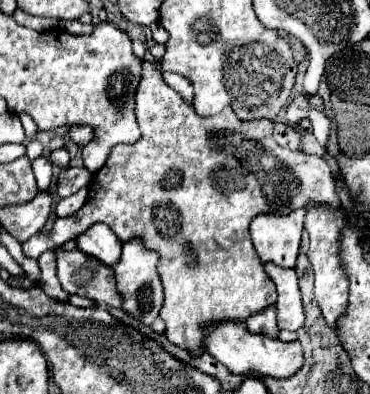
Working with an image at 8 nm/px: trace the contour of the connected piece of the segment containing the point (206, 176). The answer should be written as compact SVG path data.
M149 61L143 63L143 77L141 77L141 83L139 83L139 89L137 89L137 95L135 95L135 109L137 109L137 123L141 127L141 139L135 145L117 145L117 147L113 147L113 151L111 151L111 155L107 159L107 165L93 175L93 181L91 181L91 187L89 187L89 197L87 197L87 203L83 205L83 209L79 209L71 217L57 219L51 235L37 233L29 241L25 241L23 243L23 255L31 257L31 259L37 259L43 251L49 251L49 249L53 249L57 245L63 245L63 243L71 241L71 239L77 239L81 233L85 233L85 229L89 229L95 223L107 223L123 243L137 237L141 243L145 243L145 249L159 253L159 267L157 269L159 269L159 277L161 277L163 289L165 289L165 305L163 305L159 317L165 321L165 337L171 343L175 343L177 347L189 351L193 357L199 357L203 353L203 327L205 325L223 323L223 321L241 321L243 323L253 313L259 313L259 311L275 305L275 301L277 301L275 285L267 277L265 269L263 267L253 267L253 243L251 243L251 235L249 235L251 219L261 215L261 213L281 213L281 215L285 215L285 213L295 211L295 209L307 209L309 205L317 205L317 207L327 205L331 209L339 209L341 201L339 201L339 195L337 195L337 189L335 189L335 177L333 177L331 167L327 165L327 161L323 157L307 155L303 151L291 151L291 149L281 147L273 139L273 121L269 121L269 119L241 121L241 119L237 119L237 115L229 107L223 109L221 113L213 115L213 117L197 115L193 105L185 103L183 97L165 83L161 73Z

